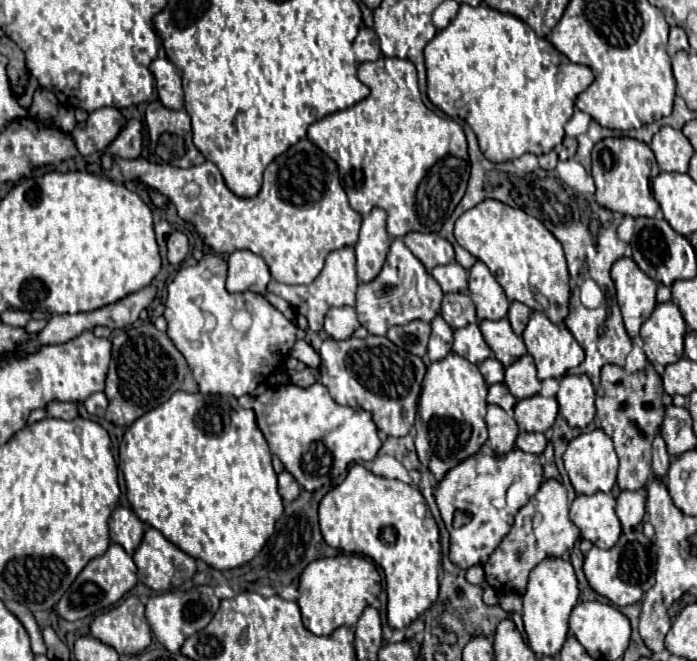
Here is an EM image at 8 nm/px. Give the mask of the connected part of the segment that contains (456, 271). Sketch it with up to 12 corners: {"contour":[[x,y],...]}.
{"contour":[[460,263],[432,269],[444,293],[466,293],[468,271]]}

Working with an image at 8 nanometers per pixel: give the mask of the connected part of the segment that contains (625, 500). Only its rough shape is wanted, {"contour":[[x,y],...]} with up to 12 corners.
{"contour":[[620,491],[616,515],[624,529],[644,519],[642,491]]}

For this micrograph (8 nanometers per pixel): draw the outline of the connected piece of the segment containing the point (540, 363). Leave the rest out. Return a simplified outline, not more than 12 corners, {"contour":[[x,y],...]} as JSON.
{"contour":[[534,311],[522,339],[538,379],[560,379],[584,359],[564,325]]}

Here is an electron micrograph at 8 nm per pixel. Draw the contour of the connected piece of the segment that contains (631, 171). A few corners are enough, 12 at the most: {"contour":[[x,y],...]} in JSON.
{"contour":[[636,139],[592,149],[596,201],[630,217],[660,209],[656,157]]}

